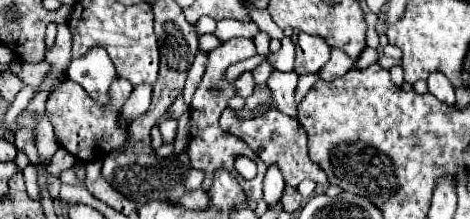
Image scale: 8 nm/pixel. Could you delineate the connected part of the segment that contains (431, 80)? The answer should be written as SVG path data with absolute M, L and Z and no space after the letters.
M432 73L428 79L428 91L442 103L446 105L454 105L454 87L450 85L450 81L446 81L446 77L442 77L442 73Z

